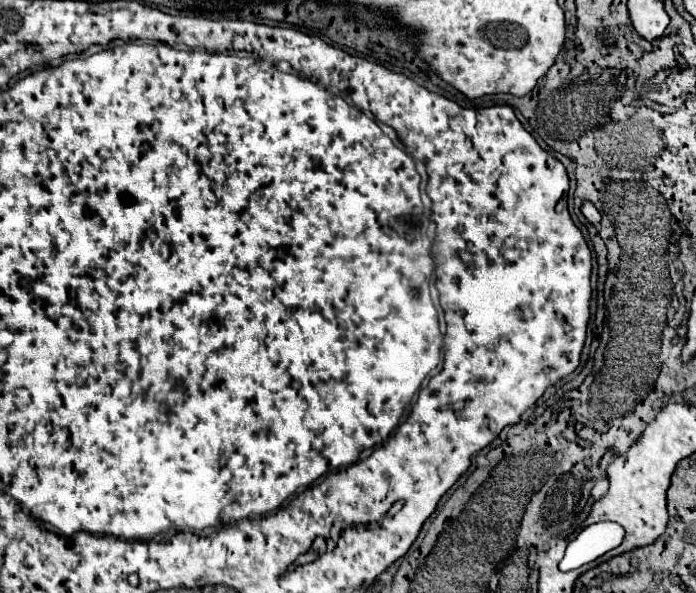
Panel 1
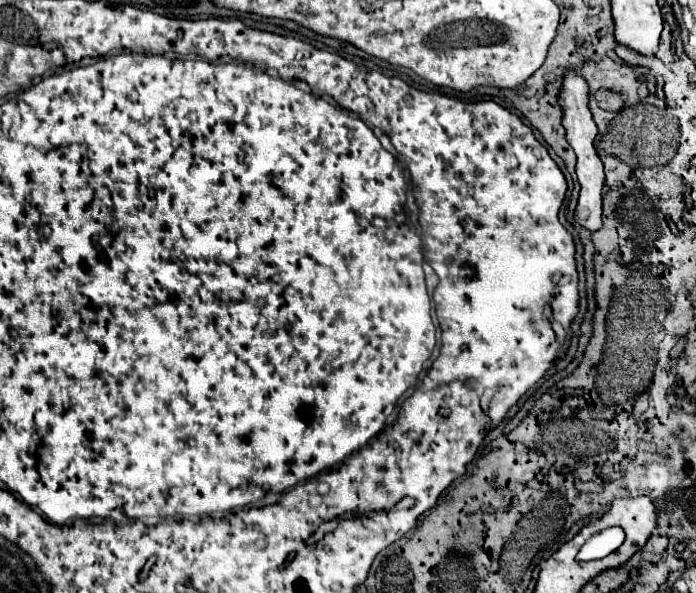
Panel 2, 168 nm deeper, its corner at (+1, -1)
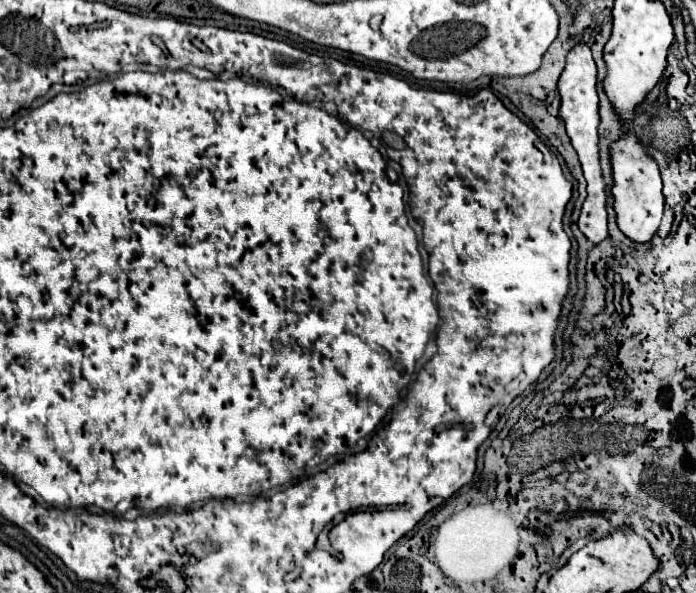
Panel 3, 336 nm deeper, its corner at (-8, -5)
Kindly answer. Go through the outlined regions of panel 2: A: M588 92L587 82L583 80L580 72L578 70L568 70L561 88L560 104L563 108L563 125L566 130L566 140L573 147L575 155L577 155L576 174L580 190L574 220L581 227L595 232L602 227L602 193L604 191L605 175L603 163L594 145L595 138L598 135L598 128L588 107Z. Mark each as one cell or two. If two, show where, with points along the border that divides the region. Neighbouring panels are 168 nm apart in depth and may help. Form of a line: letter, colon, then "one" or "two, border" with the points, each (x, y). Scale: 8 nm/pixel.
A: one

